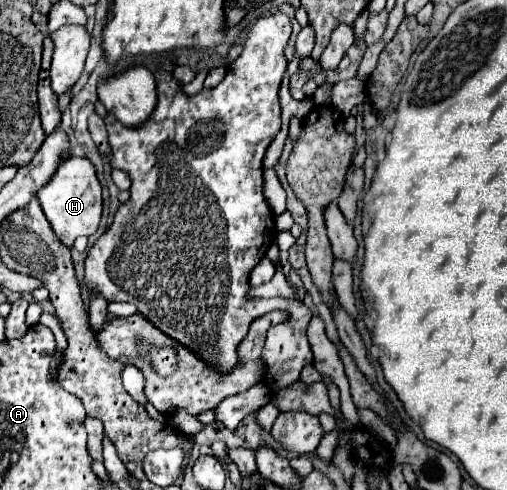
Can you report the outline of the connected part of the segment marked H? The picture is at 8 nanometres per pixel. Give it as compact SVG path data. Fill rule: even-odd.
M86 157L66 159L62 165L58 165L46 187L38 191L38 201L54 233L64 245L72 247L76 237L92 235L98 229L102 217L102 187L96 177L94 165Z

